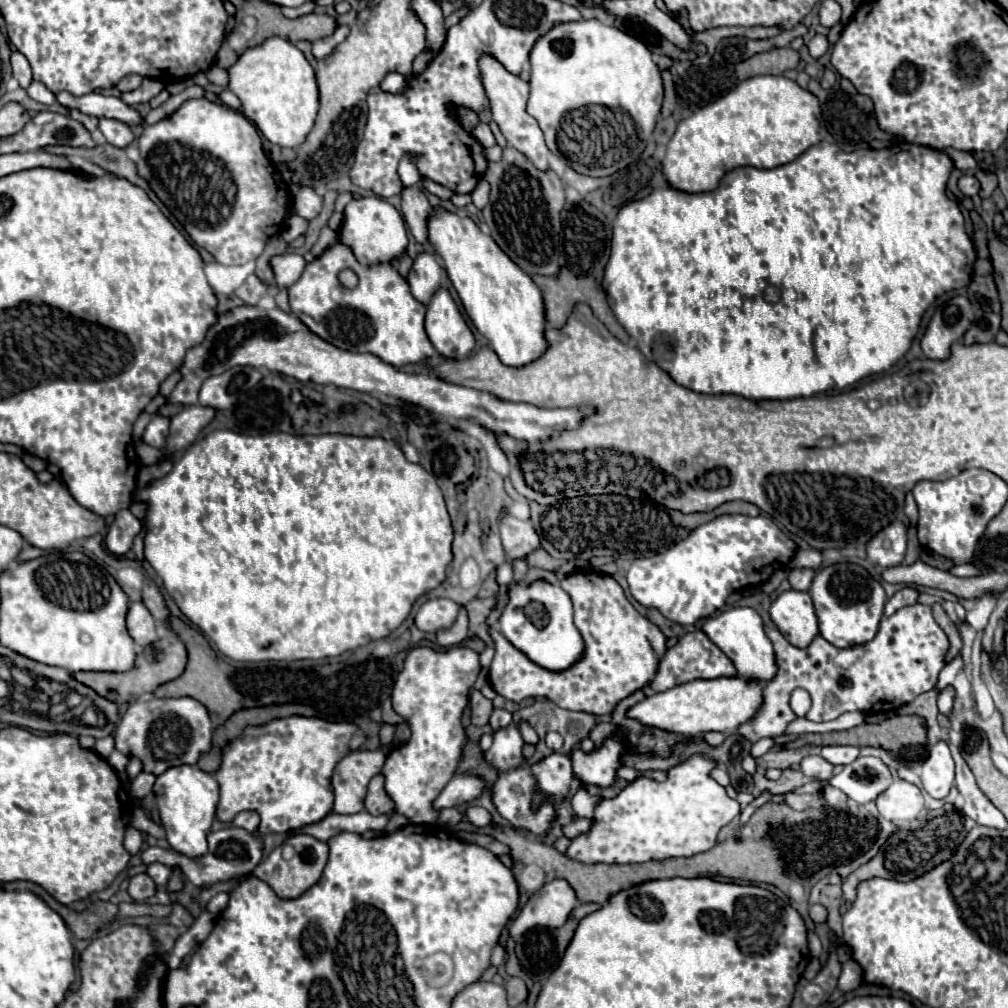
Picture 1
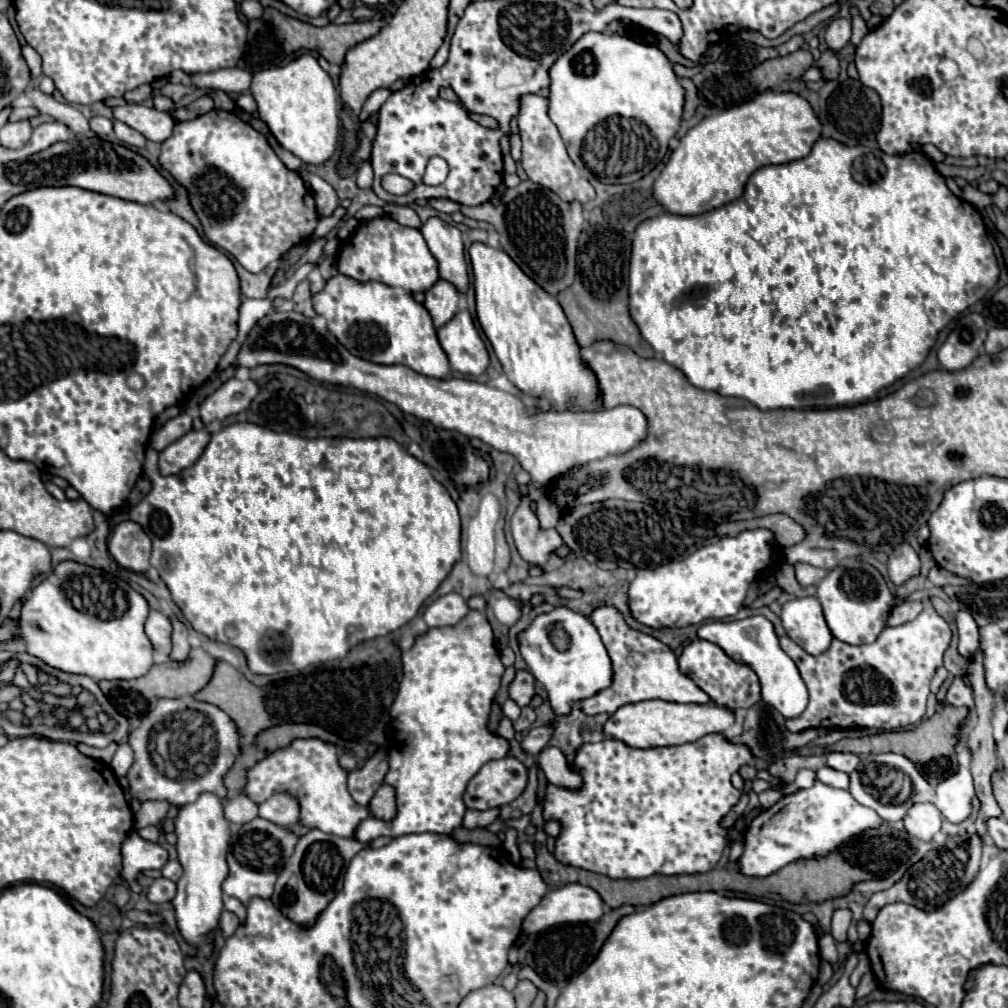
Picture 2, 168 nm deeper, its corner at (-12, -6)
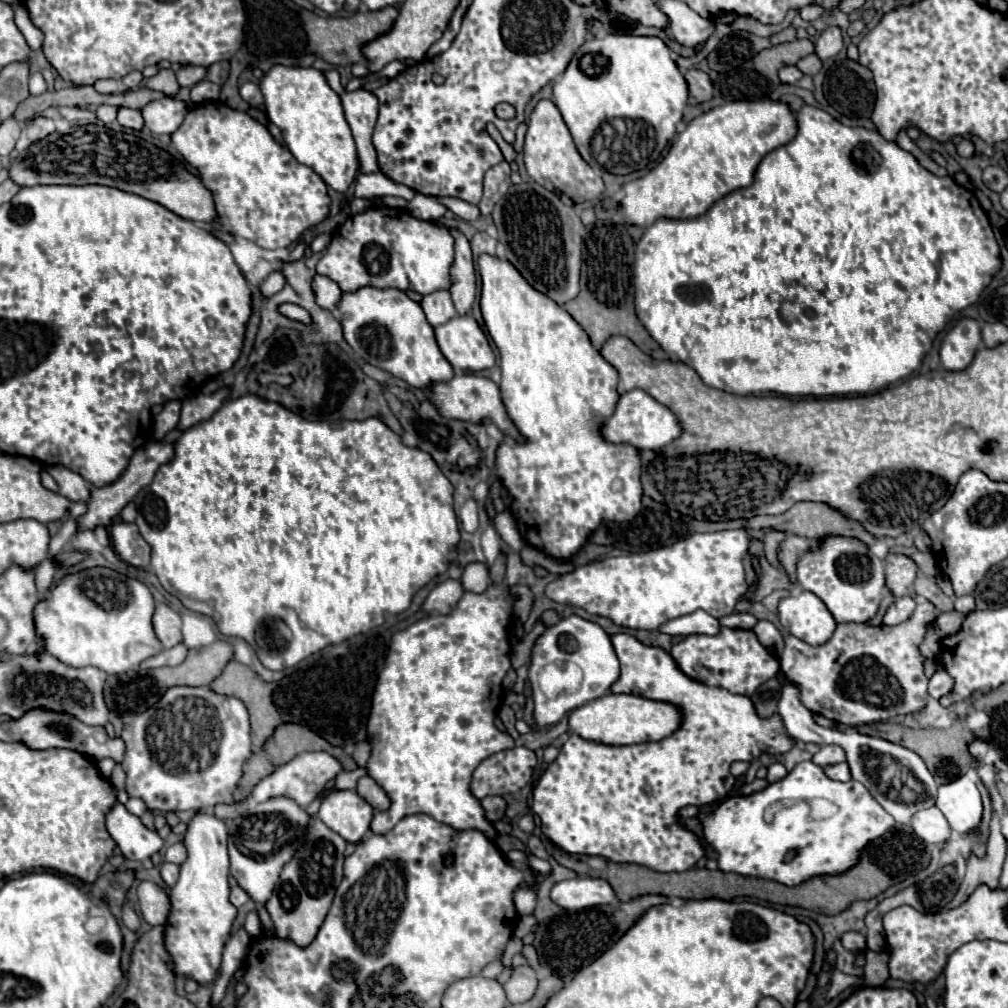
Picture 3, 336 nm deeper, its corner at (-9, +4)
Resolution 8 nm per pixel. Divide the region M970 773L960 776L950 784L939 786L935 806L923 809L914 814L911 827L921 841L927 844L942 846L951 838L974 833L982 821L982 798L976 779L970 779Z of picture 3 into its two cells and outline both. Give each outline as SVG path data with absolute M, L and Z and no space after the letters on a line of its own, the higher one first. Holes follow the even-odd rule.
M970 773L950 784L939 786L935 807L948 820L954 835L974 833L982 821L982 798L976 779Z
M935 806L915 813L911 820L911 827L917 837L927 844L942 846L955 837L948 820Z

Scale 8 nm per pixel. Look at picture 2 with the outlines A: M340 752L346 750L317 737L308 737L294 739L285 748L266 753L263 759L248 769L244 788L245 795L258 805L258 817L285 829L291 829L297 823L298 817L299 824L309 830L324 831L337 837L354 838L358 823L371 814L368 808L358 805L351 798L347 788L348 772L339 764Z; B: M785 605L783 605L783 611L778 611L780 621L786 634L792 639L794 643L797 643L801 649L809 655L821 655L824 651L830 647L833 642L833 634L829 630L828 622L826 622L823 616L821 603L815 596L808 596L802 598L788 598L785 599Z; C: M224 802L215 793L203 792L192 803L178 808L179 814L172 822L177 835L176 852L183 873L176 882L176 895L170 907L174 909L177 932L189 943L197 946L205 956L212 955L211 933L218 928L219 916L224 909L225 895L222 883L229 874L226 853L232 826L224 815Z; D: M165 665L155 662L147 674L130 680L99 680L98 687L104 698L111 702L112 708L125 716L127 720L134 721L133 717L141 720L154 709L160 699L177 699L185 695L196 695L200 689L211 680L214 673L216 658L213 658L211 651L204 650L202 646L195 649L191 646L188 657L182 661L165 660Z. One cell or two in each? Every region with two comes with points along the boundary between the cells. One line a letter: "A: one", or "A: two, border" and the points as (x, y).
A: two, border (258, 805), (273, 794), (286, 793), (296, 800), (298, 816)
B: one
C: one
D: one

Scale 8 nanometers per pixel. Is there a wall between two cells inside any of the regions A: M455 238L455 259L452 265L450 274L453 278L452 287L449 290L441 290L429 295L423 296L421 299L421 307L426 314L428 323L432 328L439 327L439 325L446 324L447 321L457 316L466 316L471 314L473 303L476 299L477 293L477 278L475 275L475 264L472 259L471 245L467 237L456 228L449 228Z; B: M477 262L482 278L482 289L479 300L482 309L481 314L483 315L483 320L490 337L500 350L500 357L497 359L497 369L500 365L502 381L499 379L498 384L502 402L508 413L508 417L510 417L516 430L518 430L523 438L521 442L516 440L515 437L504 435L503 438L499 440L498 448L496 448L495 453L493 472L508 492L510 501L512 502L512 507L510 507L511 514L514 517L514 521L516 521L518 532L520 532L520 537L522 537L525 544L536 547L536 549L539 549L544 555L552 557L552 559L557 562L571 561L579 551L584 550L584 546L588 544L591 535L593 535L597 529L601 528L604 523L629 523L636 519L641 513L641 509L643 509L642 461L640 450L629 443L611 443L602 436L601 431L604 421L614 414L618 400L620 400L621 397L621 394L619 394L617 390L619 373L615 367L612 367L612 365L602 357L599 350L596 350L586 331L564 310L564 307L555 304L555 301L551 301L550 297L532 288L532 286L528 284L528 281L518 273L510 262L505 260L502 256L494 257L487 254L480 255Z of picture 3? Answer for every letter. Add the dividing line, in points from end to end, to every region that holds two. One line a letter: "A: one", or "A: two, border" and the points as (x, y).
A: two, border (449, 290), (453, 307), (459, 315)
B: one

